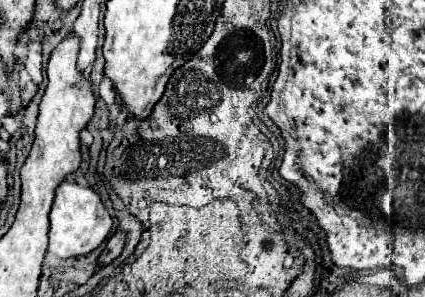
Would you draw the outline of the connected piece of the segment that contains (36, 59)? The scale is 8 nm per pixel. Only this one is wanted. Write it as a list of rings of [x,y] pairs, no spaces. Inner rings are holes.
[[[32,42],[28,44],[28,54],[26,54],[26,70],[32,78],[34,84],[40,84],[42,82],[42,50],[40,50],[40,44],[38,42]]]

